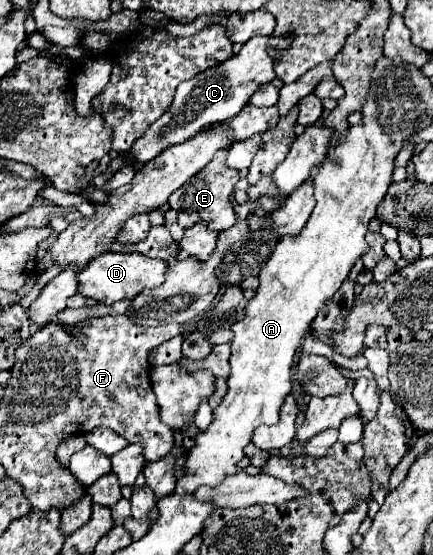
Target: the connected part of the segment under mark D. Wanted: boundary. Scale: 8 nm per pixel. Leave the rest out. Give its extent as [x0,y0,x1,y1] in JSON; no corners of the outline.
[78,253,168,305]

